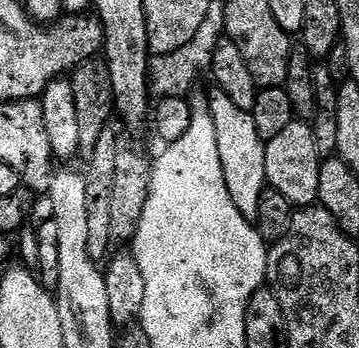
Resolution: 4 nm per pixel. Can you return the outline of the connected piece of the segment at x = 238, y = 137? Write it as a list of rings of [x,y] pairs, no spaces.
[[[221,90],[209,93],[212,123],[216,126],[216,147],[220,149],[220,166],[224,166],[224,183],[228,185],[228,195],[240,214],[248,221],[257,221],[260,210],[260,194],[268,186],[266,182],[266,141],[260,138],[256,130],[253,112],[240,110],[228,94]]]

